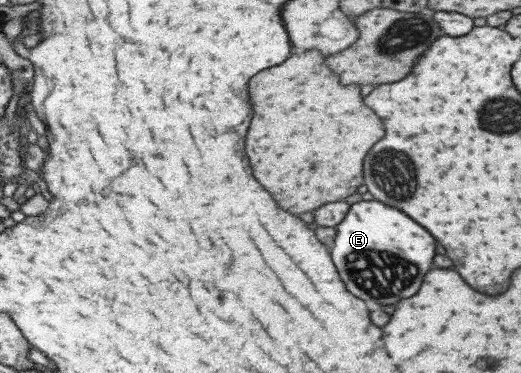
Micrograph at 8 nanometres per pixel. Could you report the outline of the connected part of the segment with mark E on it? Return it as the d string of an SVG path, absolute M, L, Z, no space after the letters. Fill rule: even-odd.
M362 200L349 205L345 216L334 229L335 238L328 255L345 288L363 302L389 306L401 298L407 298L417 292L423 274L431 268L435 240L403 212L378 200ZM385 238L393 238L393 266L401 266L401 272L391 270Z

